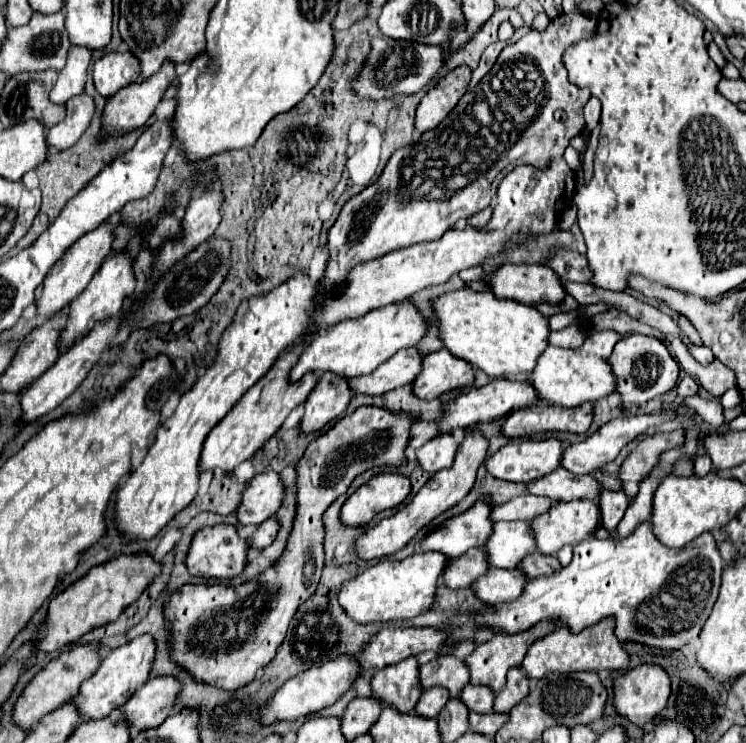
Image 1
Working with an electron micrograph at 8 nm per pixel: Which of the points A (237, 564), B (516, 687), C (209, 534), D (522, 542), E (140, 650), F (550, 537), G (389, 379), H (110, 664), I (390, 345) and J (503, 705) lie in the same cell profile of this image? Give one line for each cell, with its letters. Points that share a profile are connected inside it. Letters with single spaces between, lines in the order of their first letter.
A C
B J
D
E H
F
G
I

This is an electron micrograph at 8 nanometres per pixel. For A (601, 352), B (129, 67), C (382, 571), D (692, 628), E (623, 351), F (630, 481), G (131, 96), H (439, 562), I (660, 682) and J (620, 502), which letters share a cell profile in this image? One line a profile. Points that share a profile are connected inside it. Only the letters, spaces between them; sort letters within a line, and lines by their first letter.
A
B
C H
D
E
F
G
I
J

